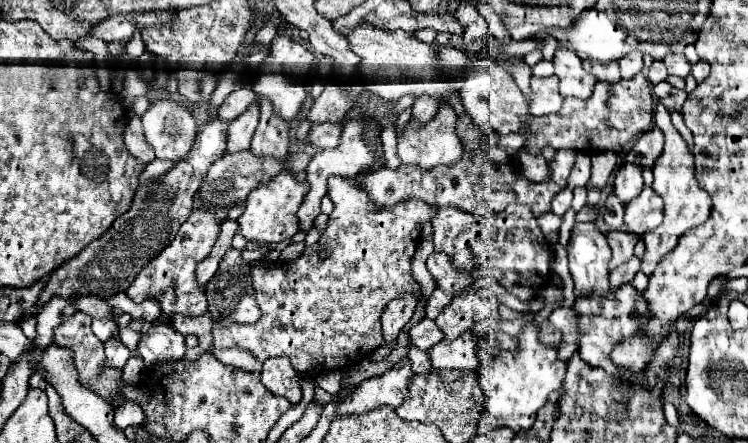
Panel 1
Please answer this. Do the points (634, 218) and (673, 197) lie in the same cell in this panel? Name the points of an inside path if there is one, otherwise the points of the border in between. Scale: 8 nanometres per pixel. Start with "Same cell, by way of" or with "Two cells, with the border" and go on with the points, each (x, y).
Two cells, with the border (643, 236), (646, 232), (649, 232), (651, 229), (657, 228), (663, 222), (664, 217), (663, 198), (651, 186)

